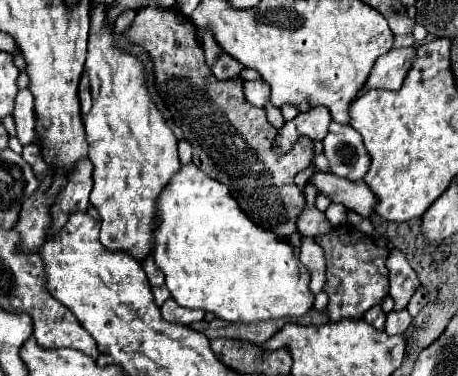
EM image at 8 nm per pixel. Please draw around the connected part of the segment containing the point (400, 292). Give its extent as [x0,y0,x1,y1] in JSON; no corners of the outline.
[387,250,421,310]

